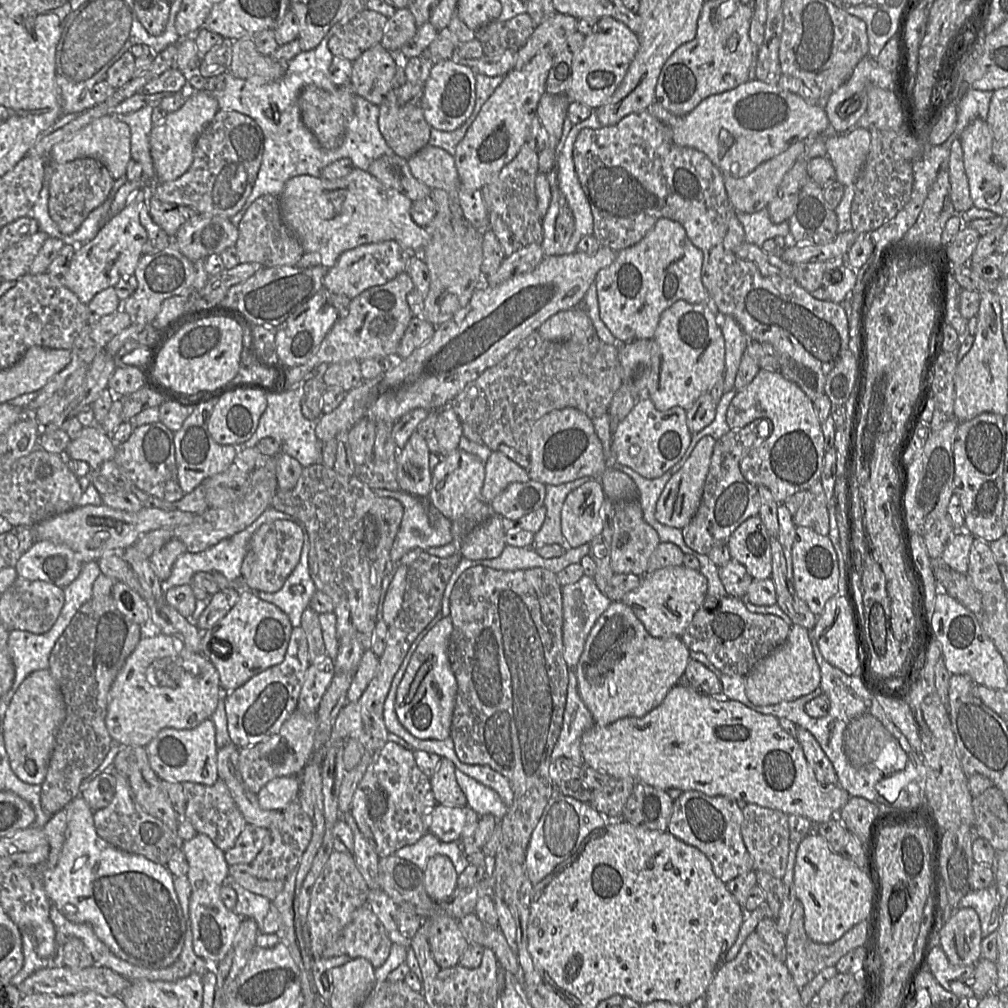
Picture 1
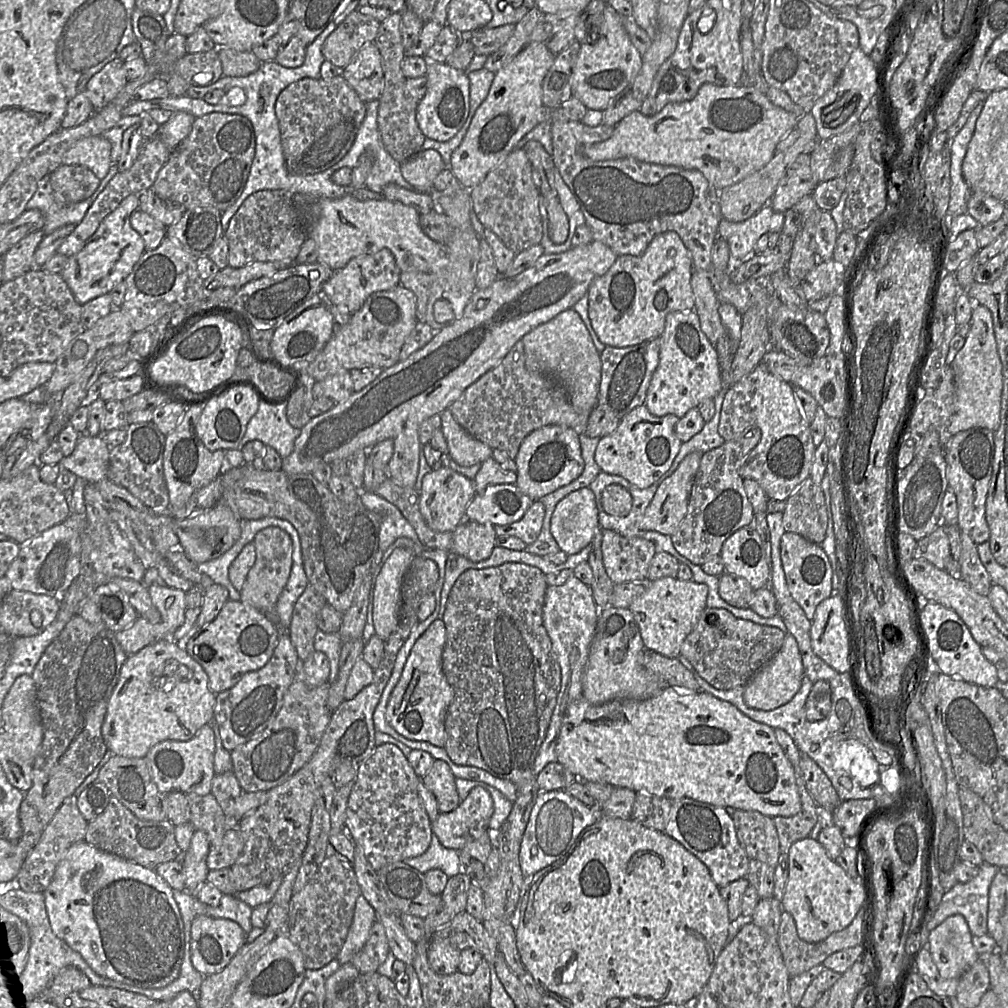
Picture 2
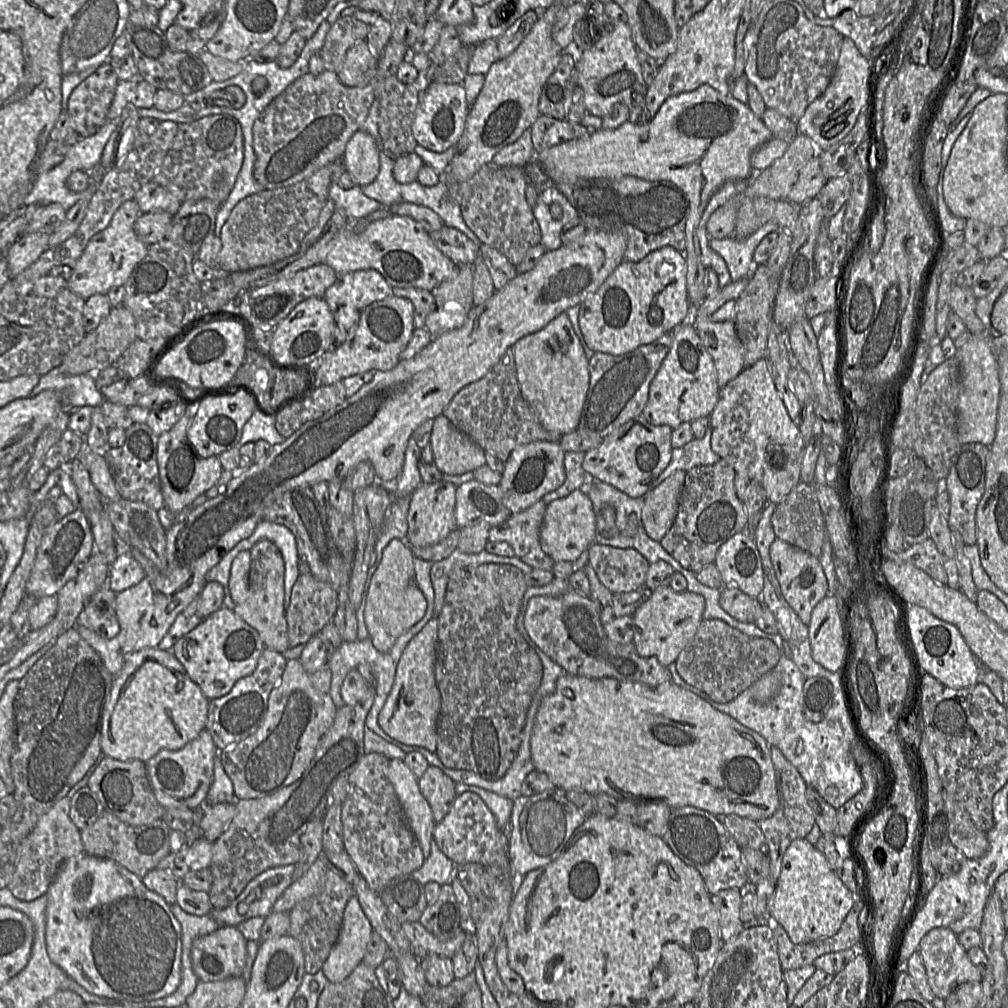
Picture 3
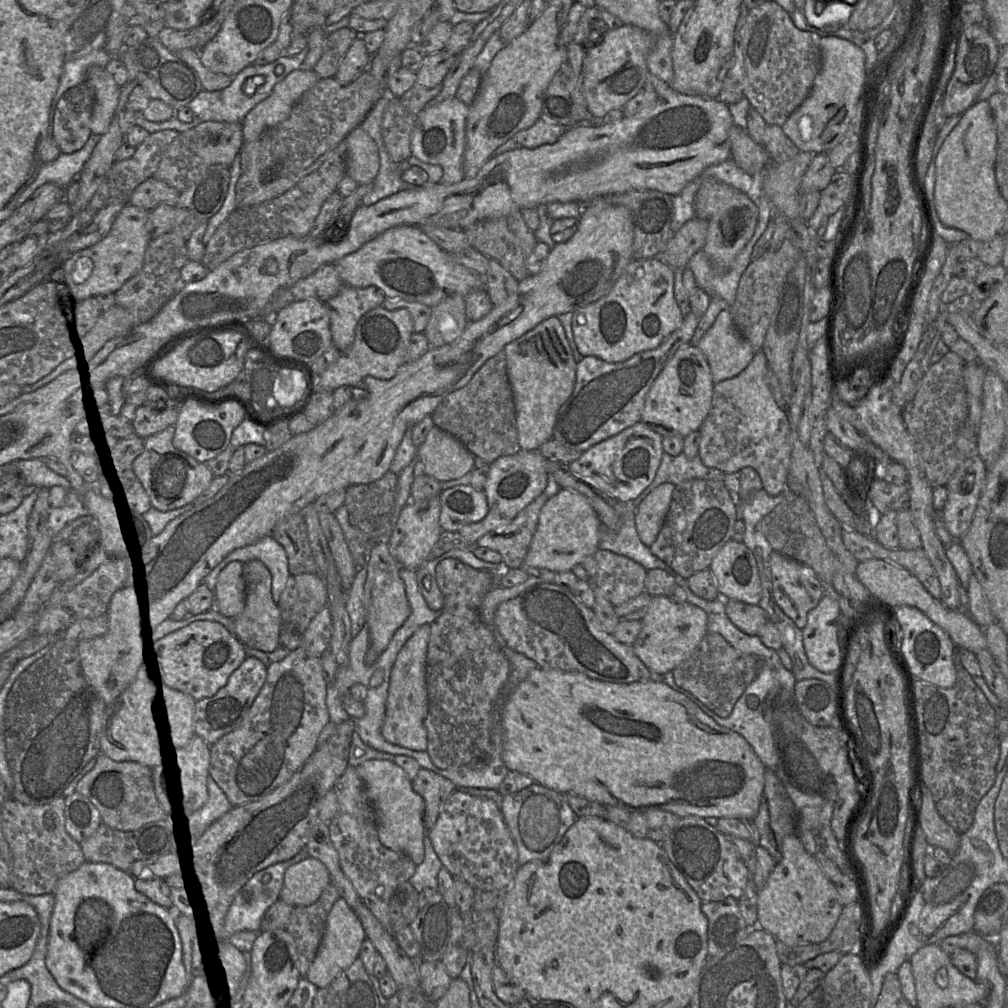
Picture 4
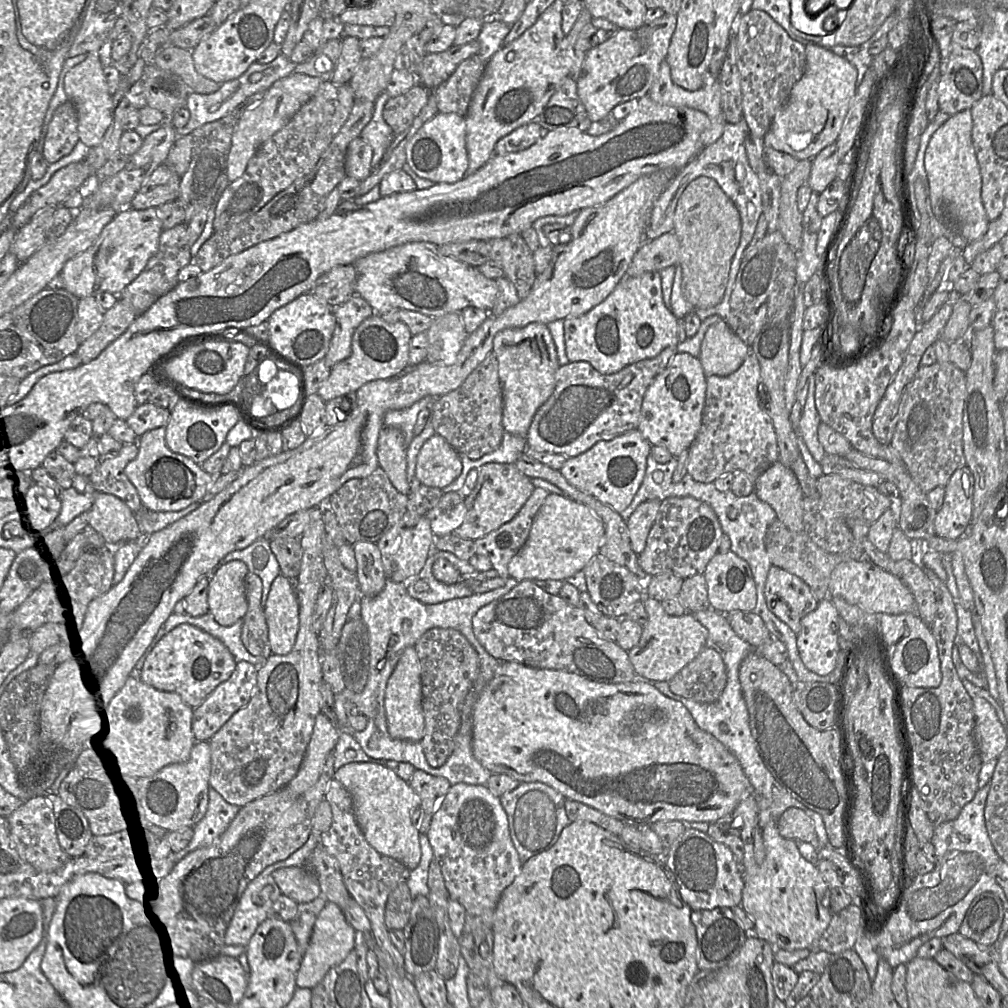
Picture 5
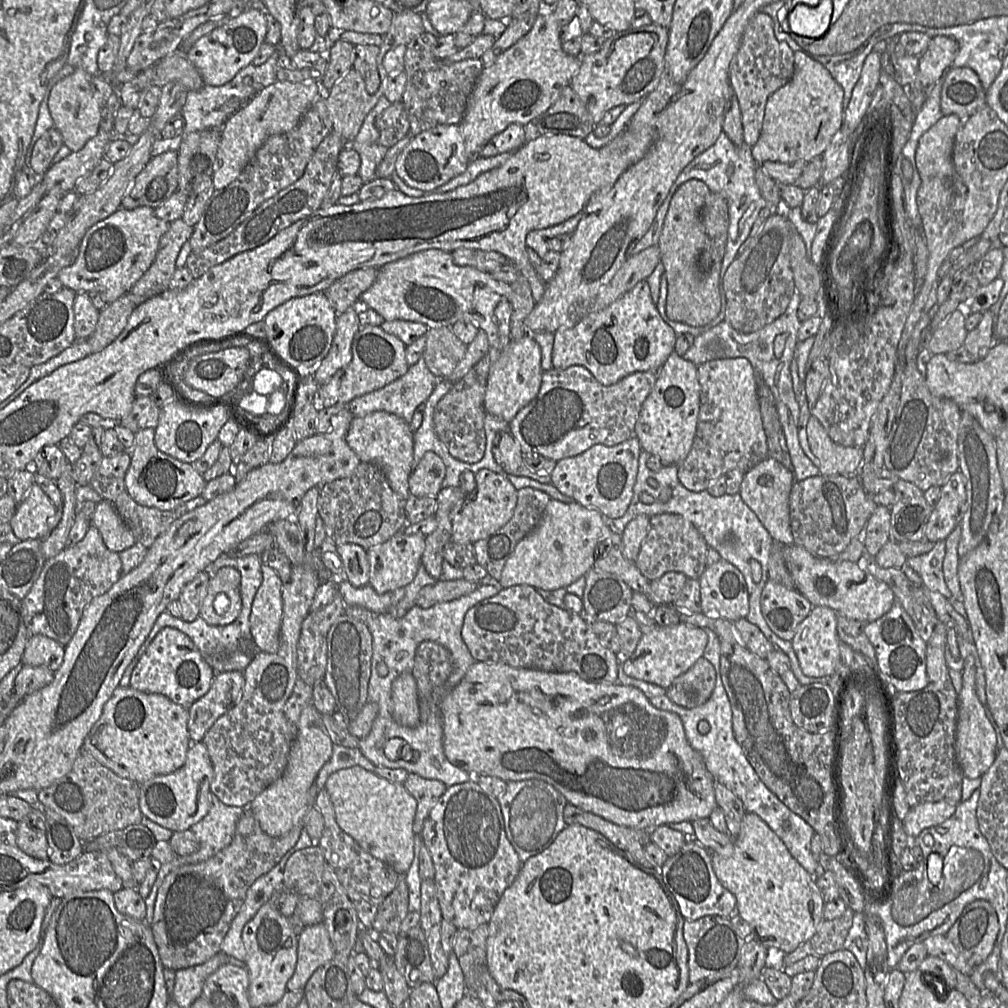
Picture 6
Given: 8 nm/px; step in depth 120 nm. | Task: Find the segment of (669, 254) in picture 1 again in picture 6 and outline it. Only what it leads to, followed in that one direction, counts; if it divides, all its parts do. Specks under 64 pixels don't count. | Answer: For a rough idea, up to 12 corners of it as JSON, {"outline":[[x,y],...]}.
{"outline":[[646,280],[554,334],[552,368],[604,386],[659,371],[677,337]]}

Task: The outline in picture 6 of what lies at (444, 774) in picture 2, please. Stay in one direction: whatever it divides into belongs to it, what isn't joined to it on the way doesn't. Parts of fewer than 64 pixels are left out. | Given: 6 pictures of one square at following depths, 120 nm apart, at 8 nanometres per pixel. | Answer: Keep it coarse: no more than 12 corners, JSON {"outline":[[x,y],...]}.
{"outline":[[408,773],[403,786],[417,802],[413,831],[427,815],[447,786]]}

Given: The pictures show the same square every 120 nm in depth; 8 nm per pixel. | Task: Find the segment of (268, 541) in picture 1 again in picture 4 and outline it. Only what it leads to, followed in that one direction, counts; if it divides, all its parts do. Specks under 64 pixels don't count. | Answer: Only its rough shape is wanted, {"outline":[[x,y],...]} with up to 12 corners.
{"outline":[[260,560],[244,563],[246,602],[231,618],[244,646],[280,647],[282,620],[271,573]]}

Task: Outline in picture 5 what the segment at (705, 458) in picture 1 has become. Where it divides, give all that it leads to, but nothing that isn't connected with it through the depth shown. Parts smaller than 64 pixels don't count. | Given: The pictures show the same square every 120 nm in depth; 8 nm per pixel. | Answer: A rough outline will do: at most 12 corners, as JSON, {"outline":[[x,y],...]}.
{"outline":[[661,502],[640,503],[626,521],[631,547],[645,548]]}

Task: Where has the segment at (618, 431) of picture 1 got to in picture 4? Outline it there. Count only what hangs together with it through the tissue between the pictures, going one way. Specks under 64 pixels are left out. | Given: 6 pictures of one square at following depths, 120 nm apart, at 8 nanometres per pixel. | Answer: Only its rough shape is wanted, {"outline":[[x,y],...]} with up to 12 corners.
{"outline":[[641,421],[584,451],[570,471],[617,501],[653,481],[663,437]]}

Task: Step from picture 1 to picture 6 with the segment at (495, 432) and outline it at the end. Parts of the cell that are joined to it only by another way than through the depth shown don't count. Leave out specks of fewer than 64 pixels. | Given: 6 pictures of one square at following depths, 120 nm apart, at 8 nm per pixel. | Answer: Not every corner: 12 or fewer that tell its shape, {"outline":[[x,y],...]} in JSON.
{"outline":[[470,369],[434,410],[449,454],[473,464],[486,448],[487,379]]}

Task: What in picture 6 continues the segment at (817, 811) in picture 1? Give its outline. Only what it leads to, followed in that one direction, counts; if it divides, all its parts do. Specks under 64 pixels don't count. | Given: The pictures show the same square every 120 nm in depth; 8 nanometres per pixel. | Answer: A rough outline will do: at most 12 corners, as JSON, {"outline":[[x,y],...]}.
{"outline":[[476,661],[440,705],[470,775],[624,827],[708,818],[679,715]]}

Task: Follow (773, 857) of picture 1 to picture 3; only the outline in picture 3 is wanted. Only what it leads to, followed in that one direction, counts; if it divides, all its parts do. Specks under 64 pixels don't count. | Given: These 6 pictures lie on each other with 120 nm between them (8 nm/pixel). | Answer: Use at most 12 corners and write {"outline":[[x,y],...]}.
{"outline":[[735,814],[716,817],[740,848],[767,855],[757,822]]}

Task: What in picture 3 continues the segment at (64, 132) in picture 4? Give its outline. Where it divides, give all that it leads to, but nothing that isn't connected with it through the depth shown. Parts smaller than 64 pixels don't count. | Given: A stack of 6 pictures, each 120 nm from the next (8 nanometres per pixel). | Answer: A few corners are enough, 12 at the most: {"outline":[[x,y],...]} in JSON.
{"outline":[[105,62],[71,92],[81,138],[107,122],[118,81]]}

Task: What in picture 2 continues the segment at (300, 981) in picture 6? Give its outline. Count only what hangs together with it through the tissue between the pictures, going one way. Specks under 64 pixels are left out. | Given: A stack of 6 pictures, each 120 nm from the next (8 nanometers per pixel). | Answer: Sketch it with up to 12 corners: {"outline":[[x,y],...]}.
{"outline":[[360,895],[352,922],[335,958],[351,963],[366,943],[377,915]]}

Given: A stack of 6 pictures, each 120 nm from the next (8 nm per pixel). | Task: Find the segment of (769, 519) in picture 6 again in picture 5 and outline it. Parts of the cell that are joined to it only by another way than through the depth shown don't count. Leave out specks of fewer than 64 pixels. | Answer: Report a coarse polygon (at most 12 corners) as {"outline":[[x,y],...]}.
{"outline":[[779,461],[754,493],[792,532],[803,532],[803,492]]}

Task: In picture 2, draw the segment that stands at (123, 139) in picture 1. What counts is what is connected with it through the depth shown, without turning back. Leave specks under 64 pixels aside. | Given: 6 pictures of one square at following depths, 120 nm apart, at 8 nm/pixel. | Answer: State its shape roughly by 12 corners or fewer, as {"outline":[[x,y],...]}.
{"outline":[[102,135],[77,141],[62,164],[81,165],[103,179],[111,143]]}

